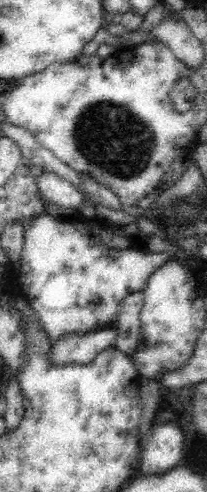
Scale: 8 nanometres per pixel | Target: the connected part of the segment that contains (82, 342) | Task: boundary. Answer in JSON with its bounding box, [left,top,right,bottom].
[49,325,117,365]

